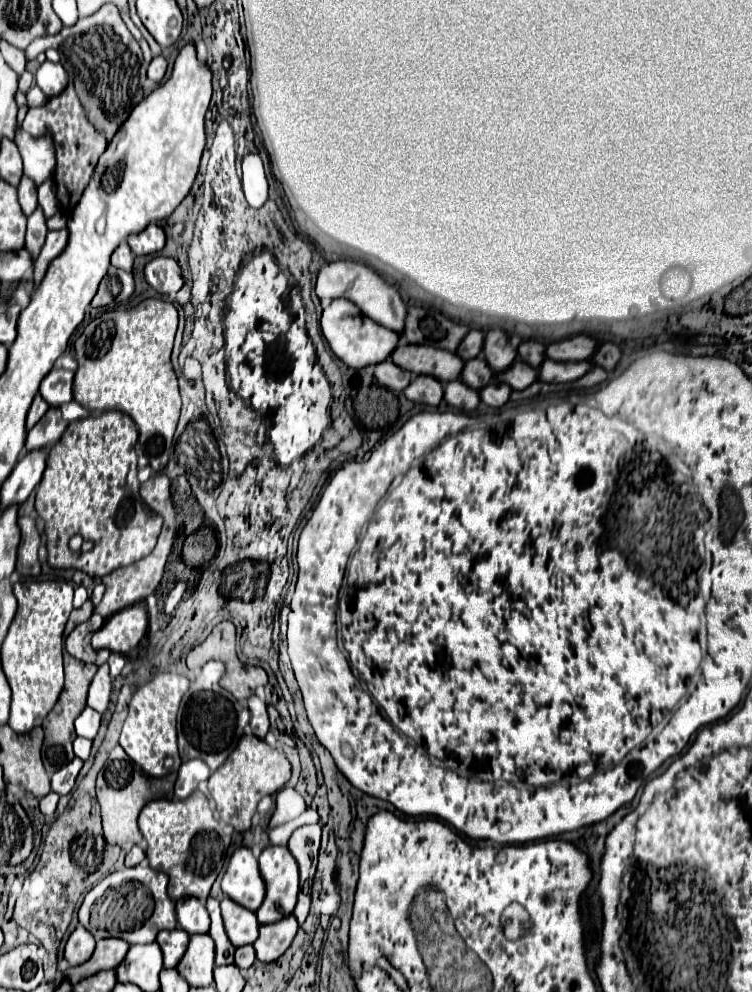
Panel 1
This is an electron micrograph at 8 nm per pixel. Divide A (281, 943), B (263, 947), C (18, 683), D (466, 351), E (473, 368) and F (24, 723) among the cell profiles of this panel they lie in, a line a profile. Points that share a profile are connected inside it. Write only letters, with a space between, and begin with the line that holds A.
A B
C F
D
E

